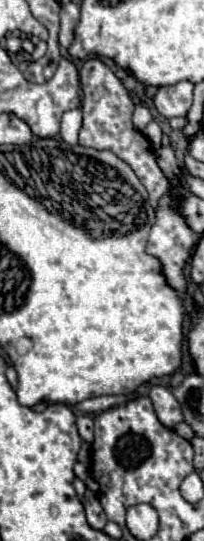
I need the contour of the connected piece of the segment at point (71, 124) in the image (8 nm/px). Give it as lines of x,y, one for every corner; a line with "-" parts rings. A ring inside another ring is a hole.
81,109
67,111
61,119
61,139
65,139
65,143
69,145
75,145
79,129
81,129

